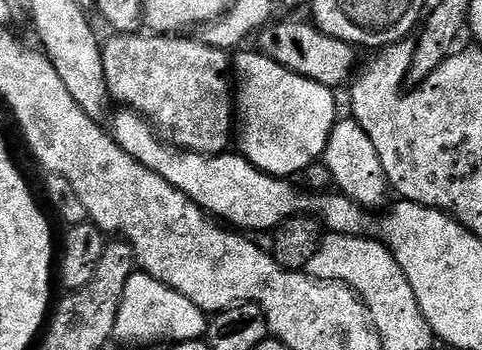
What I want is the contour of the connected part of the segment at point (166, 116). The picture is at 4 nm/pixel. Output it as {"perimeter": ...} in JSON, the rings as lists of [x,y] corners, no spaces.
{"perimeter":[[[115,35],[112,41],[102,46],[103,66],[105,67],[105,79],[107,80],[107,91],[112,98],[120,101],[120,106],[126,107],[130,112],[139,114],[146,119],[164,138],[173,140],[174,148],[188,153],[200,153],[202,155],[218,155],[228,152],[230,143],[233,141],[233,81],[229,76],[229,57],[224,50],[215,49],[206,43],[197,40],[189,41],[187,37],[179,35]]]}

